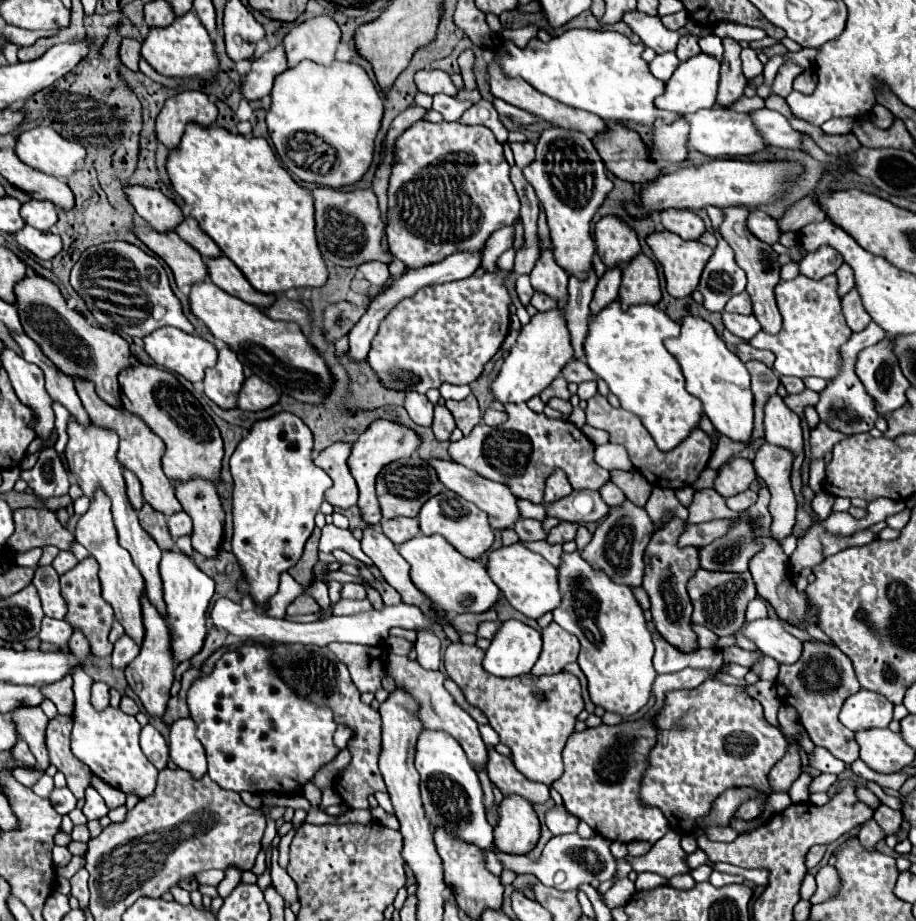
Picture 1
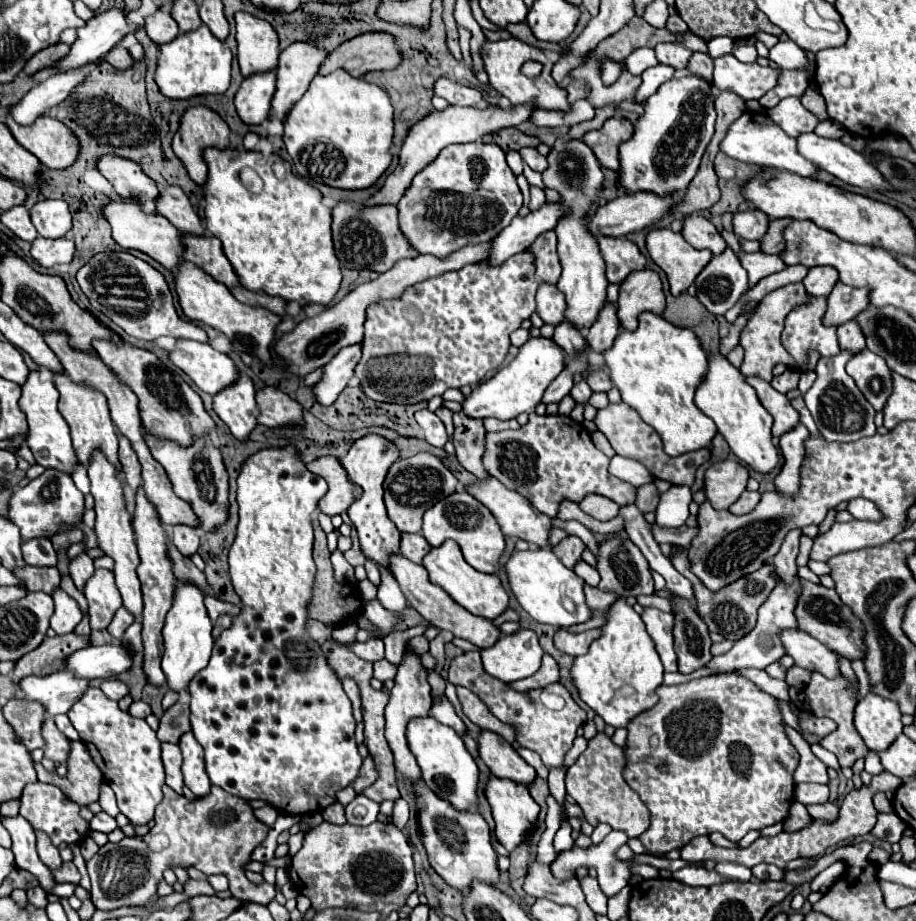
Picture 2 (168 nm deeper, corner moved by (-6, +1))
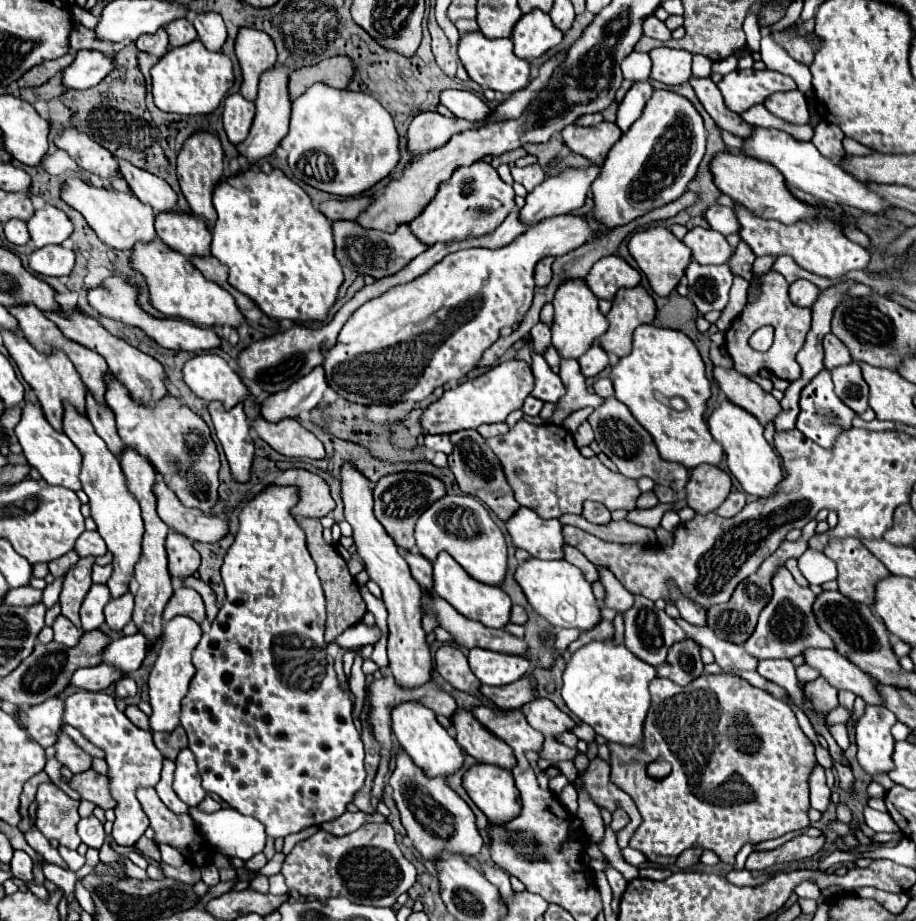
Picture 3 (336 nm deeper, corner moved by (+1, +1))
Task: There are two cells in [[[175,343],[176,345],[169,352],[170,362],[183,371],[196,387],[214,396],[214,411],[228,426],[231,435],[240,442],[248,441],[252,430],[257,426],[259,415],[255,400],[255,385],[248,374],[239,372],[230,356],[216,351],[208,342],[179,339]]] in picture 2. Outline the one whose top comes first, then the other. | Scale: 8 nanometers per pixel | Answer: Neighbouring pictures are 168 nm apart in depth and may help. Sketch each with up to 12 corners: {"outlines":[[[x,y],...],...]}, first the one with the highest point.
{"outlines":[[[179,339],[170,362],[214,396],[238,382],[234,361],[208,342]],[[238,382],[214,395],[214,411],[238,441],[259,415],[255,385]]]}

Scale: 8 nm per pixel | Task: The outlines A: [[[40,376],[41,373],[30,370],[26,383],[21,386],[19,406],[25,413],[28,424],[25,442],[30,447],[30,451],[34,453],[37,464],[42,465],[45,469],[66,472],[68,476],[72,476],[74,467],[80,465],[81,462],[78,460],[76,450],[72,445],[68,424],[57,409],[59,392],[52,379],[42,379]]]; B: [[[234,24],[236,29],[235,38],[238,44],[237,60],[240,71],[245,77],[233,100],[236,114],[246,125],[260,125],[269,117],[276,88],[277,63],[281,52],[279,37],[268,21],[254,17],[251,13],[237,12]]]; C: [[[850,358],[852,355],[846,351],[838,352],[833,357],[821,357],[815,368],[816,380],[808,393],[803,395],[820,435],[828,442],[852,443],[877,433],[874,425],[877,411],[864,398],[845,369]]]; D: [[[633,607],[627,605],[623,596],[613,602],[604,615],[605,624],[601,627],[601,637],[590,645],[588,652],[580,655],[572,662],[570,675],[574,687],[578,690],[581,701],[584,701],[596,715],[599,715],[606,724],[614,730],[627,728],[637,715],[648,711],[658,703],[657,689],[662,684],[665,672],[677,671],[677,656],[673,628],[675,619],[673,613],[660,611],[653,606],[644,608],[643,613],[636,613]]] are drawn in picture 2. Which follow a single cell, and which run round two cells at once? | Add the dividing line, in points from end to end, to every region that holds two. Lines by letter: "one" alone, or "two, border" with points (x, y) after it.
A: one
B: two, border (276, 70), (265, 70), (250, 74), (245, 78)
C: one
D: two, border (640, 614), (641, 621), (653, 642), (665, 671)

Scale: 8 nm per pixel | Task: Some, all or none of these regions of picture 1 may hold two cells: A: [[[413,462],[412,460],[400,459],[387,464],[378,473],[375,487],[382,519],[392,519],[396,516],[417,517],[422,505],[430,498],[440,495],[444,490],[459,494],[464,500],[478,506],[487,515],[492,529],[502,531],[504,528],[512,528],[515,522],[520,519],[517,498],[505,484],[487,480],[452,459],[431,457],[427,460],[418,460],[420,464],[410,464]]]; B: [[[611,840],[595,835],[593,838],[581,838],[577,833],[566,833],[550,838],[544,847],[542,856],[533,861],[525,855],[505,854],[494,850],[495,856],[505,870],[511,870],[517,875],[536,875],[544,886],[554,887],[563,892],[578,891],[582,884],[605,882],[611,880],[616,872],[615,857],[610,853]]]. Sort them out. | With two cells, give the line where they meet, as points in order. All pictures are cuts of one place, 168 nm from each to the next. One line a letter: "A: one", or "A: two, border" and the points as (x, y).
A: two, border (426, 460), (437, 475), (437, 479), (447, 489)
B: one

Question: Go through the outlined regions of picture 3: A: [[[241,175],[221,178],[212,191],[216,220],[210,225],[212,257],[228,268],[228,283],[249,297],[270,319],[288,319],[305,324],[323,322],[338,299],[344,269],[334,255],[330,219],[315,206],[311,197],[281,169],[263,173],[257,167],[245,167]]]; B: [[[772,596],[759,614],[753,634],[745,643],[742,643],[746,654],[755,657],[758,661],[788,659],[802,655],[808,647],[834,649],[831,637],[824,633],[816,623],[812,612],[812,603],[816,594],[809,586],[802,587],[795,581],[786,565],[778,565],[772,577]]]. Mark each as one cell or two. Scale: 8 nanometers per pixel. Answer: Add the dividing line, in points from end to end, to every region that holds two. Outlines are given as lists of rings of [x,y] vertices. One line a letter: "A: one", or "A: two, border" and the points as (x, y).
A: one
B: one

